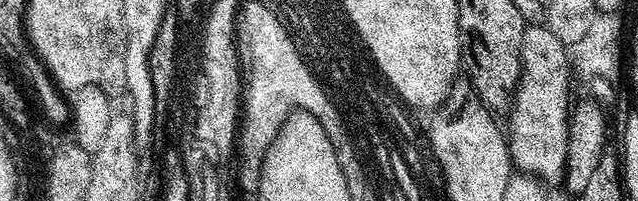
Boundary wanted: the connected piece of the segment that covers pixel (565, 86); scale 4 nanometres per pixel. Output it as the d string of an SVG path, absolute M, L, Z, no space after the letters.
M545 25L524 26L519 86L513 96L515 120L511 123L511 131L509 127L506 132L507 148L511 150L511 162L516 172L534 176L547 185L549 183L562 184L563 170L567 164L567 121L573 107L571 71L573 75L568 48L557 37L557 33L553 33Z

